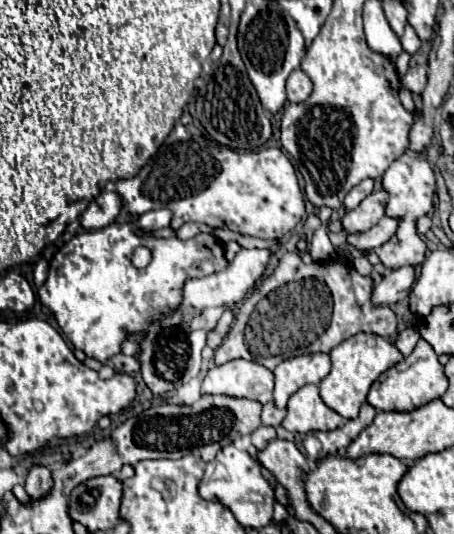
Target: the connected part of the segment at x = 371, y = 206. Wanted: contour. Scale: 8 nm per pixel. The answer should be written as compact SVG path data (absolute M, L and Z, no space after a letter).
M384 189L374 191L368 195L356 209L344 213L342 227L346 233L362 233L374 227L384 217L384 207L388 203L388 195L384 195Z

